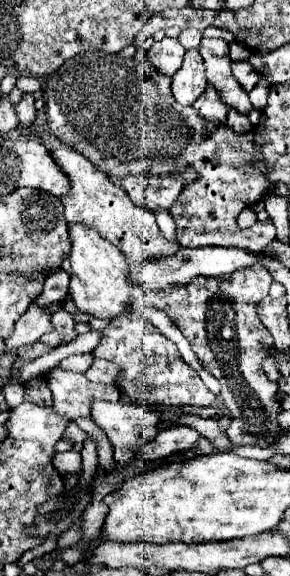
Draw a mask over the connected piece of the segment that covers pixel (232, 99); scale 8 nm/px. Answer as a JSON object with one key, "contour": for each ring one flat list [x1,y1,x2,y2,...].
{"contour":[[202,39,200,47,198,47,204,65,206,65,206,75,208,75,208,83,218,91,220,99,240,111,242,115,248,115,252,111,252,103,248,99,248,93,240,87,240,83,236,83,232,71,230,71,230,57,228,57,228,43,224,43,222,39]]}

